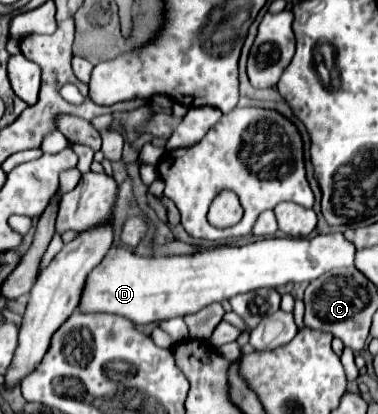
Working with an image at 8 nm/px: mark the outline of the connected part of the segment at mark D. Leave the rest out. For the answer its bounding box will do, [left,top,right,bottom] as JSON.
[81,233,355,323]

